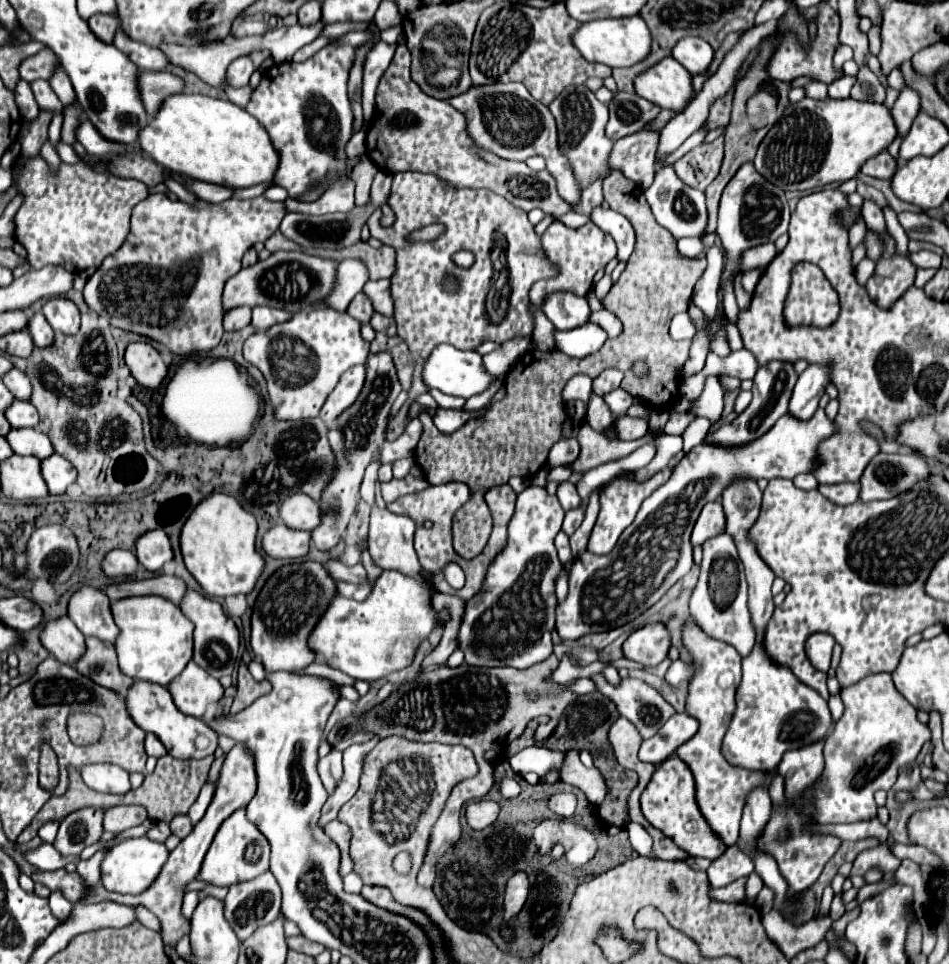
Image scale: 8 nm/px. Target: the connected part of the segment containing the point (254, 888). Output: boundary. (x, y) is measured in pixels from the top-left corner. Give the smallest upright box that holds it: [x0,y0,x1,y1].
[226,871,282,939]

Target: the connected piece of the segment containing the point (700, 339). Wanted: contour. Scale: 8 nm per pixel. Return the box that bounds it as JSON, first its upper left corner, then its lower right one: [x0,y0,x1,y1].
[684,333,708,377]

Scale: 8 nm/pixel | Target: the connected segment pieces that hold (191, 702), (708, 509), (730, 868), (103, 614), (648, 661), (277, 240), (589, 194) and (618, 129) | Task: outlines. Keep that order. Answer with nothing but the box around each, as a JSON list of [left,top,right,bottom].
[[168,661,224,717],[692,501,726,545],[706,845,754,887],[68,589,120,643],[622,623,670,669],[264,231,300,253],[574,183,604,215],[606,93,658,141]]

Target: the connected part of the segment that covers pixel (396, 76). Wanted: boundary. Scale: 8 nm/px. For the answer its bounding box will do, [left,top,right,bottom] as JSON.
[366,45,570,215]

